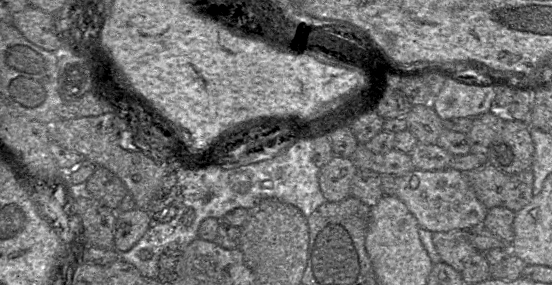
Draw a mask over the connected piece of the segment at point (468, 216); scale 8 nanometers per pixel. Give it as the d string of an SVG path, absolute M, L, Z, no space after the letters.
M453 168L432 171L414 169L395 177L395 196L405 203L420 227L434 233L470 230L483 224L488 209L479 201L463 172Z

